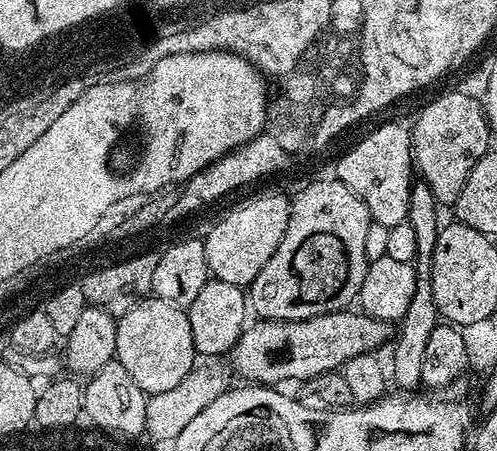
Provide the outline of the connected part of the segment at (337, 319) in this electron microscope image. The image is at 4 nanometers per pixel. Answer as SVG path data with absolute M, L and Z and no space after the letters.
M352 308L340 309L334 313L324 313L311 319L302 321L266 321L257 319L246 324L241 337L235 343L235 347L227 354L228 364L233 364L232 372L242 377L242 382L256 383L262 387L280 386L280 381L294 381L300 383L309 377L323 375L340 370L355 355L373 353L384 343L392 338L395 333L394 326L387 321L380 321L374 317L368 317L366 313L354 311Z

